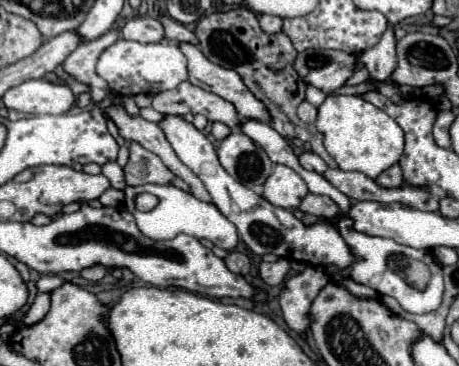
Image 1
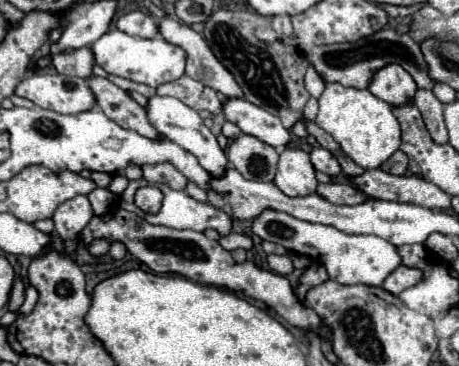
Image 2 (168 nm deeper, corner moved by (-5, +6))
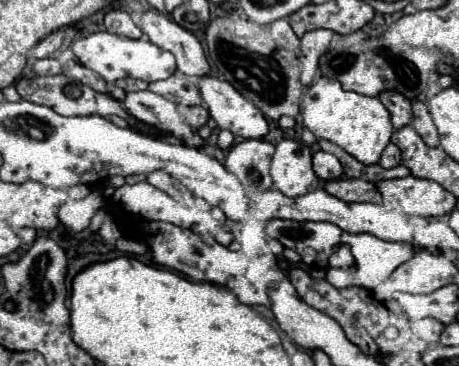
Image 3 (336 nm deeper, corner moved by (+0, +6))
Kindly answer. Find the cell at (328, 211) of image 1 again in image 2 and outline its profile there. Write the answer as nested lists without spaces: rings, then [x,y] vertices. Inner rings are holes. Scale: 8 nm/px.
[[[328,183],[328,185],[318,185],[316,193],[324,197],[326,201],[334,205],[358,205],[366,201],[368,197],[354,185],[350,183]]]

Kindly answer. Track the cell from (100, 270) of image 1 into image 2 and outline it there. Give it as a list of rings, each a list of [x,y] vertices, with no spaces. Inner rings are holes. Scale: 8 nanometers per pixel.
[[[96,239],[88,247],[88,251],[90,251],[92,257],[102,257],[102,255],[108,253],[108,249],[110,249],[110,241],[106,241],[106,239]]]

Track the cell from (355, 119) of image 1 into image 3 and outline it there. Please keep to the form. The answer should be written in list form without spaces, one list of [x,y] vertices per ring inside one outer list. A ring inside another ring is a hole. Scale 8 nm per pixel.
[[[321,75],[315,79],[301,97],[301,119],[303,125],[317,137],[333,141],[343,147],[349,155],[359,159],[363,165],[379,163],[383,149],[389,145],[393,125],[389,111],[377,97],[365,97],[355,91],[345,91],[337,79]]]

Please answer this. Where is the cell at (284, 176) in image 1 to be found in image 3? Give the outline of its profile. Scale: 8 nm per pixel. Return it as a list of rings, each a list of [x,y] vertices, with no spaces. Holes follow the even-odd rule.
[[[283,139],[271,159],[273,187],[287,197],[299,197],[315,191],[321,183],[312,167],[309,147],[295,139]]]

